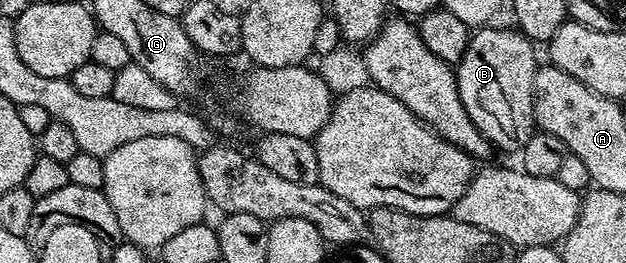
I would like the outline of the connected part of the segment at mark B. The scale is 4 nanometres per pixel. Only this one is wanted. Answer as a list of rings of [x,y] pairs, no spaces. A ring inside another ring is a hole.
[[[484,26],[469,39],[466,54],[455,65],[458,94],[470,122],[492,144],[493,149],[505,148],[519,153],[534,133],[532,95],[538,61],[533,41],[515,27]]]

